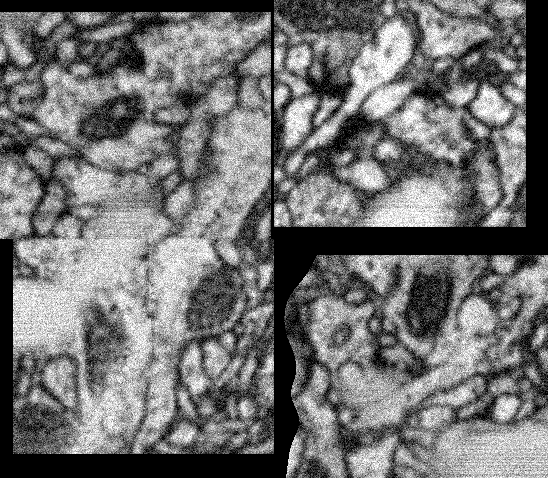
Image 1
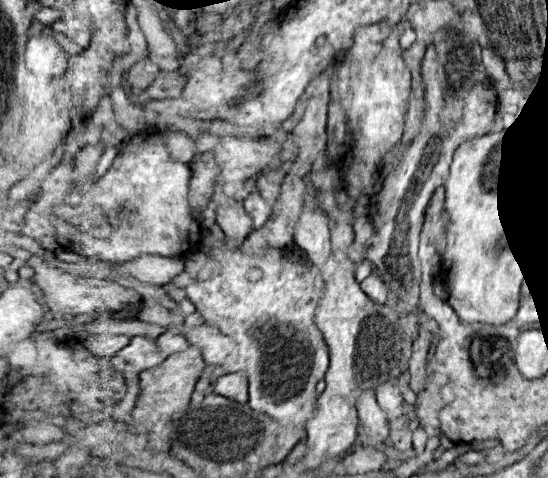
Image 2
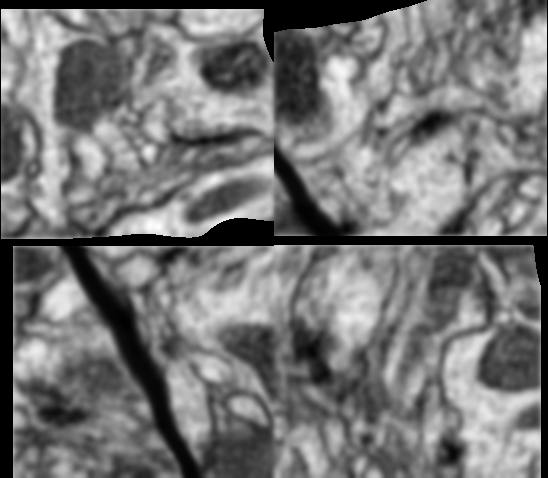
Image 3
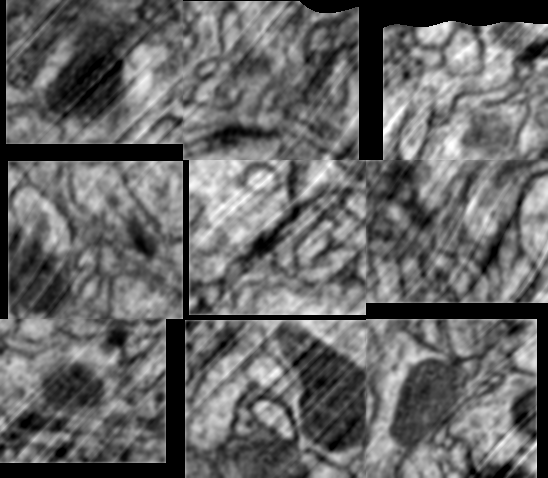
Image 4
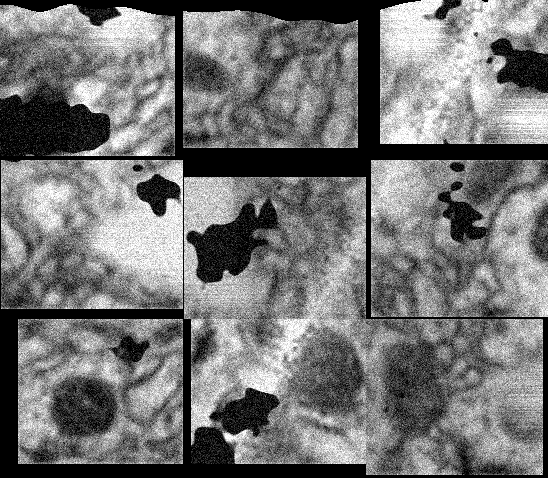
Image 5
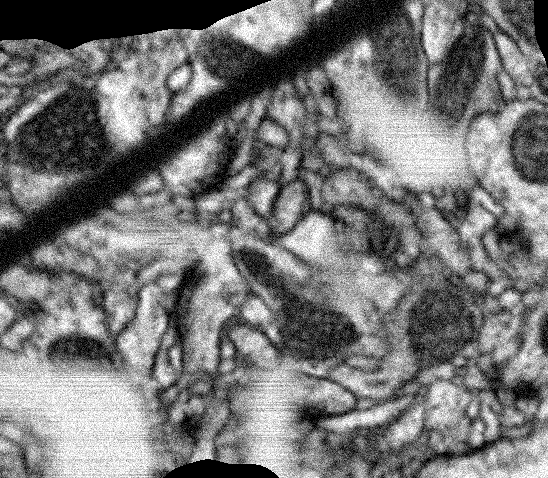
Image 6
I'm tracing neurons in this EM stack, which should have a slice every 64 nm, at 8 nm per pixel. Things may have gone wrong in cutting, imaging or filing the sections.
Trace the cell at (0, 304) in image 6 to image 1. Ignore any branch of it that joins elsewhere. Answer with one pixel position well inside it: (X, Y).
(393, 47)

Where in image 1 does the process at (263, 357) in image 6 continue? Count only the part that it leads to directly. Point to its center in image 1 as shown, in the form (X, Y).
(62, 380)

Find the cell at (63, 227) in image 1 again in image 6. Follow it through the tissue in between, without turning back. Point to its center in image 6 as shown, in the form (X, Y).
(264, 192)

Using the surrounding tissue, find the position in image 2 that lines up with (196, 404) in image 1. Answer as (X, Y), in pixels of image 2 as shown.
(375, 432)

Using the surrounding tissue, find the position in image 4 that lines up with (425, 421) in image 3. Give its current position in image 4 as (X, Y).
(500, 271)

